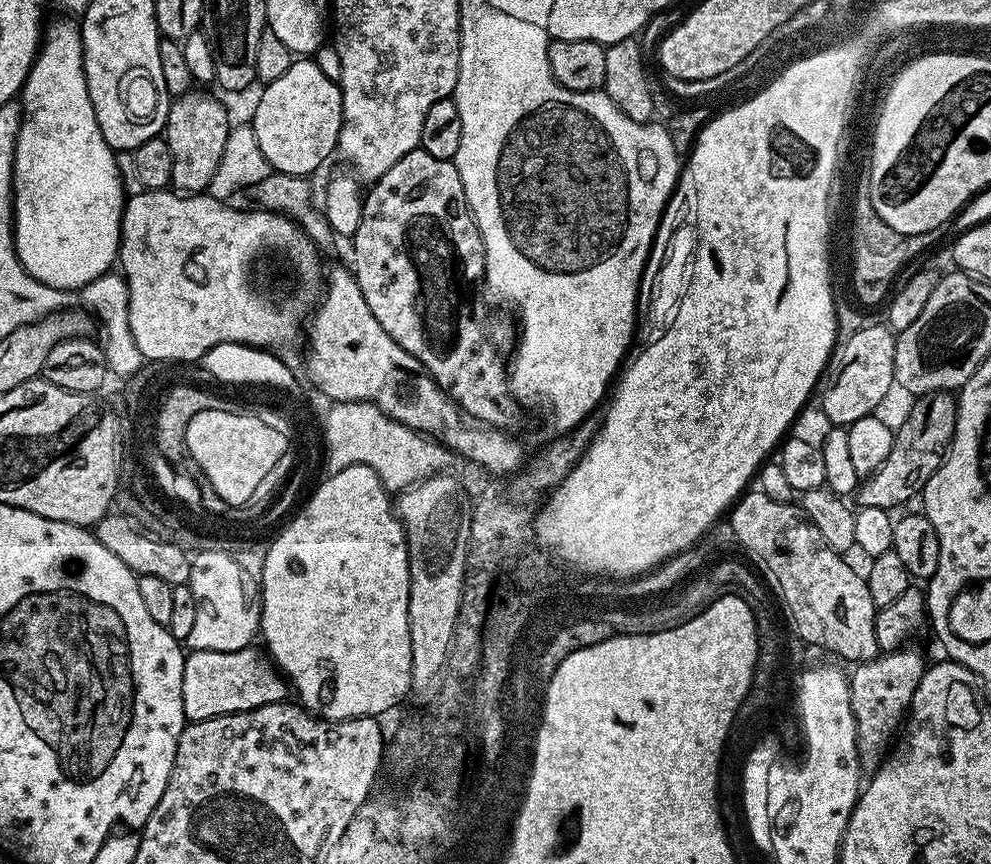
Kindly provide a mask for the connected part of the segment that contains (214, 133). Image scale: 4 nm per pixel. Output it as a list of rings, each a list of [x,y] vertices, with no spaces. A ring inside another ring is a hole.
[[[193,90],[173,99],[168,106],[166,139],[174,154],[171,187],[181,194],[200,194],[215,176],[226,148],[230,125],[223,102],[215,96]]]

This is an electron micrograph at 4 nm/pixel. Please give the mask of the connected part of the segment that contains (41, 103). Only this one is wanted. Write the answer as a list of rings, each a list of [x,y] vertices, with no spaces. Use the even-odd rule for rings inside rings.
[[[72,18],[60,19],[64,20],[56,20],[52,25],[49,23],[43,29],[40,51],[36,54],[36,60],[32,63],[30,74],[18,97],[19,107],[22,109],[22,119],[16,139],[16,148],[11,152],[12,220],[14,225],[16,224],[14,243],[21,266],[38,282],[72,294],[81,288],[87,288],[90,282],[94,282],[100,276],[109,275],[113,271],[112,264],[114,268],[120,254],[120,223],[124,217],[126,191],[124,192],[124,184],[120,181],[120,168],[116,165],[117,153],[106,142],[106,138],[102,138],[102,130],[98,126],[98,118],[94,114],[94,102],[90,102],[90,90],[86,86],[86,74],[84,73],[84,43],[80,37],[77,21]]]

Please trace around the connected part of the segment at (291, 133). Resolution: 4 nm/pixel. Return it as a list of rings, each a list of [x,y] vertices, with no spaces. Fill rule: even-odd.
[[[300,58],[282,78],[264,85],[262,102],[250,125],[272,170],[308,178],[315,168],[323,166],[331,152],[333,155],[337,151],[343,121],[339,83],[326,78],[315,59]]]

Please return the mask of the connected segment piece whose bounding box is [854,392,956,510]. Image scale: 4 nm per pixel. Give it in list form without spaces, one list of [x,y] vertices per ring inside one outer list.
[[[930,392],[927,396],[919,397],[915,401],[916,405],[908,412],[908,417],[901,422],[900,428],[895,429],[890,455],[886,457],[886,462],[875,474],[867,477],[856,489],[854,495],[860,508],[887,508],[895,510],[899,504],[904,504],[907,500],[912,500],[921,495],[926,486],[926,482],[938,470],[938,466],[945,457],[946,449],[952,443],[954,426],[956,425],[956,404],[952,392]]]

